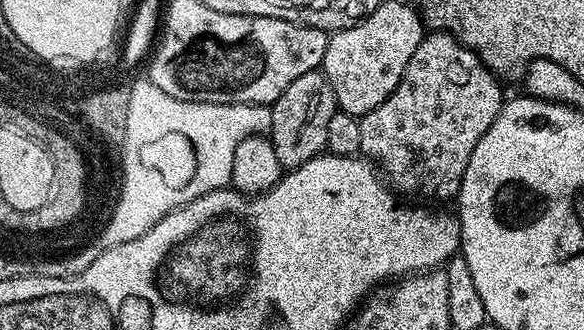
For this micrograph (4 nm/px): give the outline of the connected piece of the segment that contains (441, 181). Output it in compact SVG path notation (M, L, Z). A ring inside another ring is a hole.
M445 31L427 32L420 47L412 51L412 59L408 59L408 67L404 67L404 75L396 91L392 91L380 107L368 111L357 122L360 150L379 170L384 171L385 180L399 194L407 193L402 194L407 198L431 197L434 203L442 203L438 201L446 201L449 197L450 200L457 198L476 143L480 143L484 131L492 127L496 115L502 110L502 85L503 82L495 77L477 53L453 35Z

